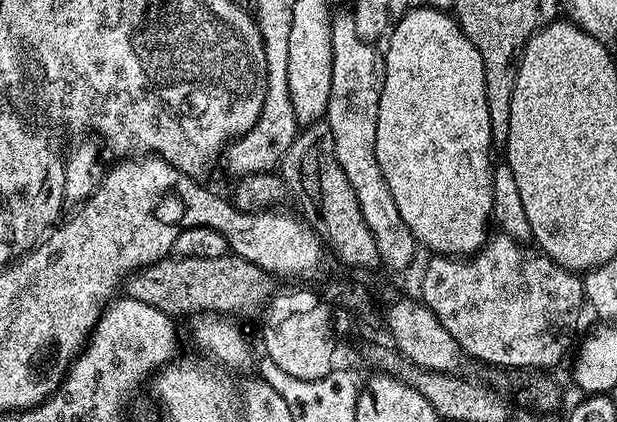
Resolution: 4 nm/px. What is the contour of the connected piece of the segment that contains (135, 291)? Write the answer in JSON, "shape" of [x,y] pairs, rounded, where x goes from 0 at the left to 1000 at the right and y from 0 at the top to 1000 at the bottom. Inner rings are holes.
{"shape":[[[371,597],[355,611],[297,611],[269,607],[211,647],[199,668],[201,694],[219,713],[253,725],[264,742],[280,751],[316,749],[324,739],[347,739],[350,746],[415,746],[439,706],[444,661],[413,623]]]}

